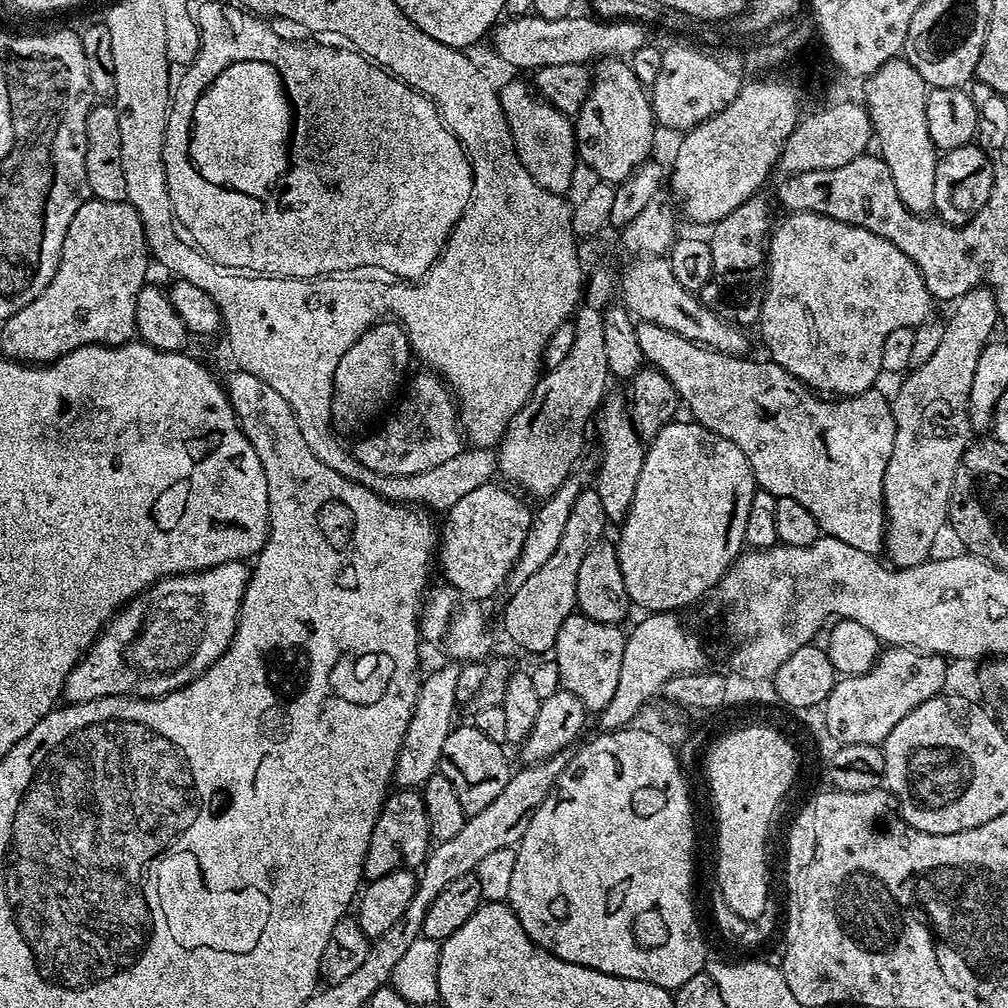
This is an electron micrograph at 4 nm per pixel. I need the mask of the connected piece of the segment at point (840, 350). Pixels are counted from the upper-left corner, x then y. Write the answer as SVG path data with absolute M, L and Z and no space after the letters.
M793 212L785 215L785 220L780 225L775 225L770 239L766 244L768 252L768 289L764 292L764 301L758 304L758 325L760 324L760 336L764 339L764 344L768 347L771 363L782 366L794 377L805 389L817 394L831 394L836 398L846 396L857 396L869 391L872 384L879 376L882 376L882 346L894 330L903 328L917 329L922 324L927 324L933 319L932 304L934 298L926 290L926 282L914 262L894 246L886 238L866 230L862 226L854 226L846 222L838 222L834 218L824 215L822 212Z

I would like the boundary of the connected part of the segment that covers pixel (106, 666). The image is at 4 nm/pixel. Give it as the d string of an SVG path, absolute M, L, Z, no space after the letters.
M231 560L200 572L184 572L181 576L165 576L128 601L105 624L96 640L70 670L64 683L63 699L69 704L84 704L103 696L131 696L151 700L165 696L204 671L230 646L236 622L240 618L240 603L248 585L250 568L244 560Z

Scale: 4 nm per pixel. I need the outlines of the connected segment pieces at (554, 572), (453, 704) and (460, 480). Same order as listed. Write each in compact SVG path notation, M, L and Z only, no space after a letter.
M592 486L585 487L578 494L574 506L570 506L566 530L562 533L562 542L558 542L554 554L550 554L548 561L527 582L518 586L518 590L514 590L507 597L509 600L504 608L504 632L518 647L525 648L528 652L544 652L540 654L548 654L555 649L558 630L562 630L562 622L566 622L566 618L576 612L578 570L582 566L582 558L586 558L586 550L590 550L590 546L601 543L603 536L600 535L603 534L604 527L606 527L604 511L596 489Z
M444 662L441 668L425 675L420 681L416 695L416 705L412 707L412 717L404 731L404 737L398 750L396 765L392 771L392 784L400 790L420 790L430 777L437 775L440 766L442 745L452 733L454 721L452 711L458 707L454 686L458 678L458 667L455 663Z
M324 403L324 417L320 420L318 426L311 428L306 422L298 422L298 428L310 454L318 459L322 466L327 466L344 478L350 478L351 481L358 482L359 485L374 490L384 500L410 506L423 506L431 511L440 510L440 512L446 512L463 495L470 494L471 491L478 489L479 486L489 483L497 473L496 452L493 449L469 447L461 449L461 452L455 455L454 458L442 462L441 465L431 470L423 471L422 474L408 476L375 474L374 470L369 470L362 465L362 462L358 462L349 449L346 451L341 442L334 436L332 403Z

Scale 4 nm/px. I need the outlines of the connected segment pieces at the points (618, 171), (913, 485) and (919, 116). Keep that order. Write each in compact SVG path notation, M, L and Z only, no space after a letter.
M624 58L595 61L592 89L574 117L576 155L596 175L597 181L620 185L653 154L652 139L658 133L652 114L652 101L646 86L638 82L631 63Z
M986 286L975 288L961 296L955 301L953 308L956 309L944 324L942 342L938 342L938 350L930 354L929 361L917 365L903 377L905 380L901 382L896 397L893 395L890 400L896 429L894 450L890 450L890 462L886 464L884 479L886 531L883 551L888 552L887 559L897 569L913 568L929 559L933 555L932 547L935 546L940 531L948 524L950 490L954 486L954 474L958 470L962 454L970 443L968 403L970 382L974 382L974 366L978 366L978 354L982 354L985 344L993 339L992 331L1000 320L994 294Z
M906 58L886 62L863 84L862 100L872 119L872 131L878 144L880 140L878 155L890 166L894 190L898 190L898 198L902 198L915 216L927 217L934 209L934 170L938 159L938 149L926 127L928 84Z

